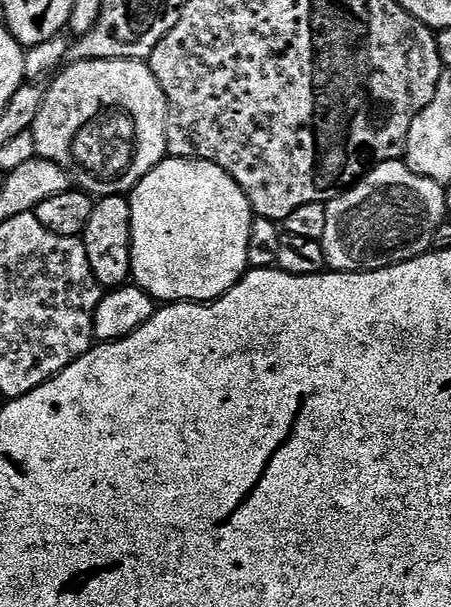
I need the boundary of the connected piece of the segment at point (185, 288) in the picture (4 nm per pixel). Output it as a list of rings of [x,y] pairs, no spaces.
[[[165,157],[153,171],[146,173],[146,177],[142,177],[142,181],[138,181],[136,187],[132,188],[128,204],[130,205],[130,221],[132,222],[131,278],[134,280],[135,286],[141,287],[153,299],[163,301],[165,304],[210,303],[214,299],[222,298],[249,270],[248,250],[250,249],[250,229],[252,228],[254,212],[246,193],[218,165],[201,159]]]

